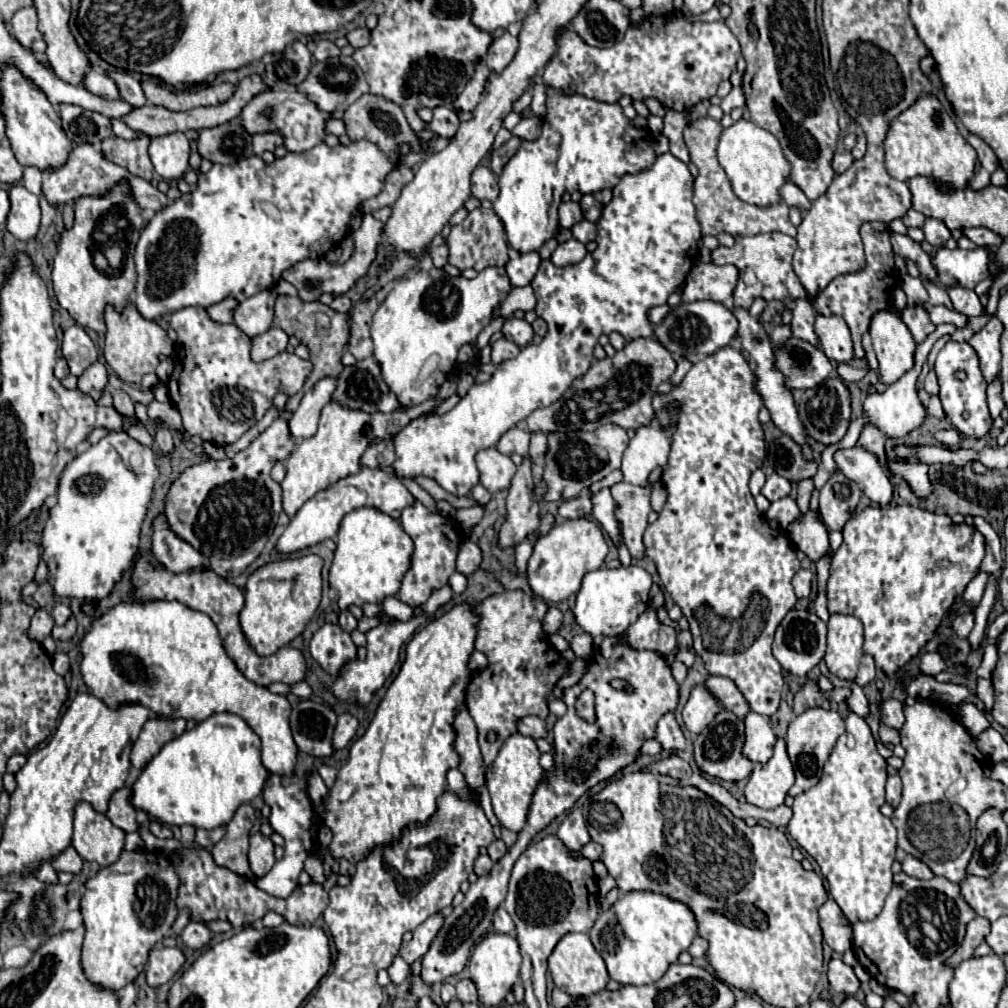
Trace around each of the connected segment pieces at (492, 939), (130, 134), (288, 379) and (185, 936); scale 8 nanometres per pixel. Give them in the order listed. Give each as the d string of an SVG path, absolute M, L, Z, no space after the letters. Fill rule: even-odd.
M488 932L480 940L480 944L474 948L474 952L468 960L468 970L470 970L472 982L478 988L480 1002L484 1006L498 1006L504 1000L506 992L518 980L520 964L522 964L522 954L520 954L520 944L518 944L516 936L500 934L500 932Z
M112 120L112 132L122 138L136 138L136 132L132 128L128 128L128 124L122 120Z
M198 306L174 312L170 316L170 326L178 334L178 360L174 374L168 380L170 398L182 414L184 430L192 436L202 436L204 440L218 446L228 446L236 442L272 406L268 398L274 398L280 388L288 396L296 394L312 372L310 360L302 360L296 354L288 352L280 352L260 364L252 362L250 338L234 324L216 324L208 318L206 310Z
M190 922L190 924L182 930L180 938L182 938L182 942L184 942L188 948L200 950L200 948L204 948L204 946L210 942L212 932L208 930L208 926L206 926L204 922Z

